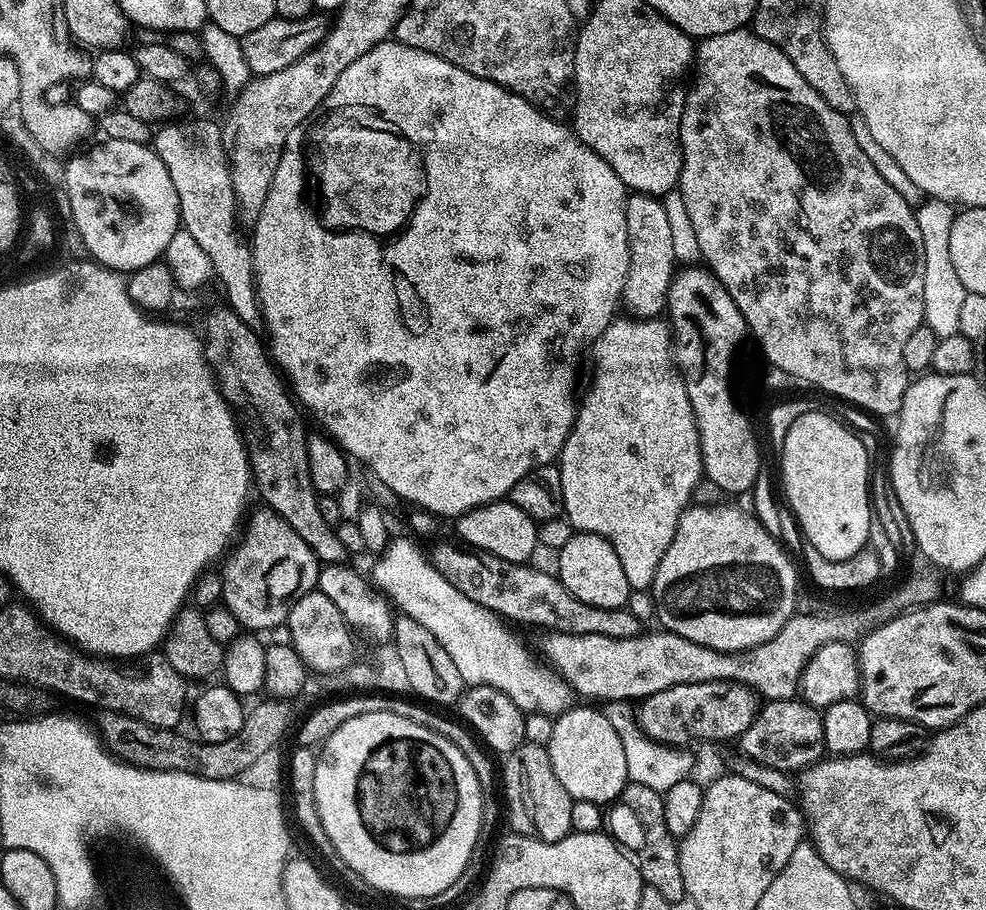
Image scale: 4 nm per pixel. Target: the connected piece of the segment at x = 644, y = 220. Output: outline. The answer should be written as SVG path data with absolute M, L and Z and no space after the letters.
M632 192L626 199L626 234L630 246L630 266L624 283L623 307L636 320L651 320L665 311L672 277L678 271L678 261L666 219L664 201L659 196Z

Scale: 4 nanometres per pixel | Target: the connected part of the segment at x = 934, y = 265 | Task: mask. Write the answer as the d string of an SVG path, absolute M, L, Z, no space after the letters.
M925 199L915 209L918 230L922 234L924 251L924 273L922 274L922 302L924 303L924 324L939 339L949 338L958 333L958 309L962 307L962 298L968 293L954 270L954 261L950 258L950 226L954 226L957 209L944 200Z

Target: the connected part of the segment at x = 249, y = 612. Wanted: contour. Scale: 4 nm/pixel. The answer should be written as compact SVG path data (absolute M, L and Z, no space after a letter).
M260 506L250 516L243 525L240 545L238 540L227 553L224 568L219 569L222 604L234 614L234 618L238 618L241 629L264 634L267 628L276 628L279 624L281 627L294 602L317 587L322 564L314 550L310 550L310 546L306 546L306 542L302 542L292 527L271 508Z

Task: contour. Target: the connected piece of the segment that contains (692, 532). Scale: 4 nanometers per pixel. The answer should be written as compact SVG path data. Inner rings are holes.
M728 503L685 508L674 530L670 550L666 550L662 562L658 562L650 595L656 603L656 616L663 631L690 638L690 642L698 642L698 646L710 646L710 650L741 652L774 638L797 611L796 568L791 564L789 553L778 550L776 539L751 511L743 512Z

